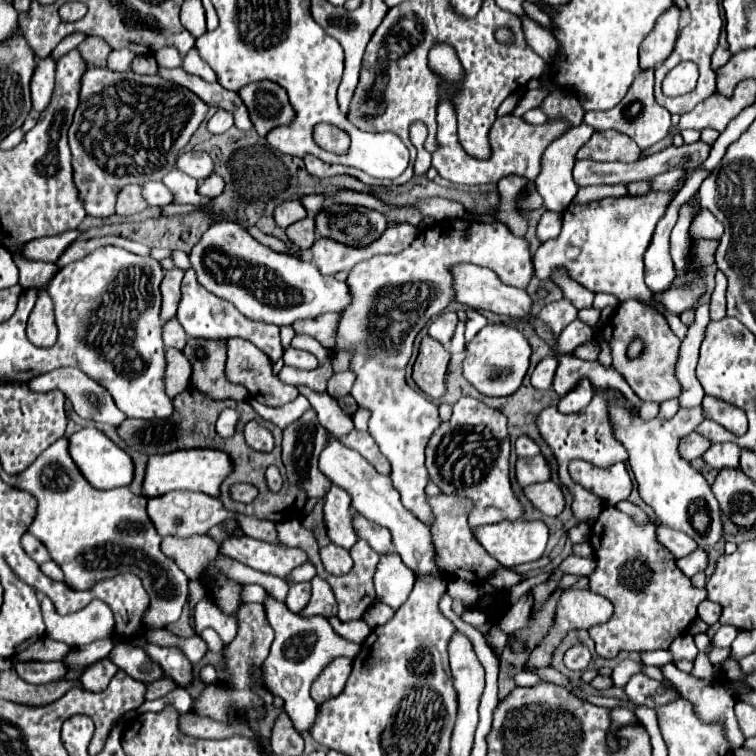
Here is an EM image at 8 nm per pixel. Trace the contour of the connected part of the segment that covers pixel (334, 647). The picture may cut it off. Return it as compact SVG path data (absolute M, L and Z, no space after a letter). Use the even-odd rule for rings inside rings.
M266 596L264 610L270 626L274 628L274 642L270 656L262 664L264 686L270 694L280 696L286 704L284 710L299 733L310 730L316 716L316 702L310 698L310 684L322 672L322 668L336 656L354 658L360 652L360 646L340 638L324 616L300 616L288 610L284 602L278 602L274 596Z

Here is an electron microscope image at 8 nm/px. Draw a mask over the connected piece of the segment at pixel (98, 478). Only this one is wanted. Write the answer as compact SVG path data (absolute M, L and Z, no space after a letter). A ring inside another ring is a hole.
M82 428L68 436L68 452L72 460L76 462L80 474L94 486L94 488L116 488L116 486L128 486L132 480L132 460L130 456L120 450L112 440L108 440L100 430L96 428Z

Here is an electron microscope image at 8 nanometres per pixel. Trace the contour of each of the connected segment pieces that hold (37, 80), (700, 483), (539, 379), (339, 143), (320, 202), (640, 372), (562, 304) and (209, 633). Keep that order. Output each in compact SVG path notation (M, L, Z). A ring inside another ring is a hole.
M44 58L38 62L30 88L32 88L32 106L36 112L42 112L52 96L54 90L54 70L56 70L56 62L52 58Z
M612 406L612 422L616 422L616 438L630 454L630 468L638 480L638 492L642 500L654 510L656 524L668 526L672 530L680 530L698 544L698 548L706 550L714 546L722 534L722 510L716 502L708 482L702 478L698 470L694 470L686 460L682 460L676 452L680 438L690 434L704 420L702 408L680 408L672 420L640 420L638 410L628 412L626 408Z
M546 356L534 368L534 372L530 376L530 384L536 386L536 390L548 390L552 386L552 376L554 376L556 366L558 366L558 360L554 356Z
M318 124L316 126L316 142L330 152L342 154L348 150L350 146L350 138L348 134L342 130L338 130L336 126L330 124Z
M304 194L302 198L300 198L300 202L302 202L302 206L310 212L310 214L316 214L318 210L324 210L326 208L326 202L324 202L324 198L322 196L316 196L316 194Z
M626 300L618 306L612 322L604 324L600 334L612 350L612 360L614 360L612 366L626 378L626 382L630 384L630 388L636 392L636 396L640 400L664 402L664 400L676 398L680 394L680 384L674 378L674 362L678 358L680 338L670 330L670 326L662 314L658 314L656 310L652 310L650 306L646 306L638 300ZM634 336L642 338L646 348L640 358L630 360L626 356L626 346L632 342Z
M558 300L558 302L550 302L546 304L538 314L536 314L536 320L542 320L548 330L552 332L552 336L560 336L560 332L572 322L576 320L576 314L578 310L566 300Z
M206 628L206 630L202 630L202 634L200 634L200 638L208 644L208 648L212 650L212 652L220 652L220 648L224 646L224 642L220 640L220 636L212 630L212 628Z

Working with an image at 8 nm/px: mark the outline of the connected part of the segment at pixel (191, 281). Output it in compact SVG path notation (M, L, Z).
M186 270L186 274L184 274L182 298L180 298L180 304L178 304L176 318L182 324L184 332L192 338L212 338L212 340L244 338L244 340L252 342L256 348L260 348L270 358L272 364L276 364L284 354L284 348L280 344L280 328L278 326L256 322L256 320L250 320L250 318L242 316L230 302L214 296L204 286L200 286L200 282L196 280L196 274L192 270Z

